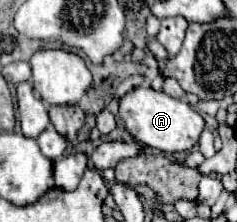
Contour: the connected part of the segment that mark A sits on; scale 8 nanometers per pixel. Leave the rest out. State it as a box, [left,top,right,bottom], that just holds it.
[119,87,205,153]

